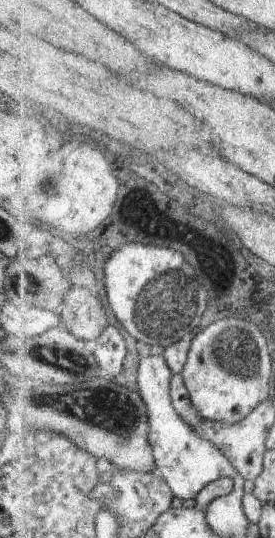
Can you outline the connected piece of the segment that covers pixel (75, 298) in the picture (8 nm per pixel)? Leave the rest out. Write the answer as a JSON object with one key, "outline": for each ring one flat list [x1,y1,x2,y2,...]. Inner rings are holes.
{"outline":[[81,284,69,289,65,295,65,307,61,311,65,315,65,323,69,331,79,340,96,340,103,330,113,322,110,311,103,311,99,297,95,291],[83,287,83,289,81,289]]}

